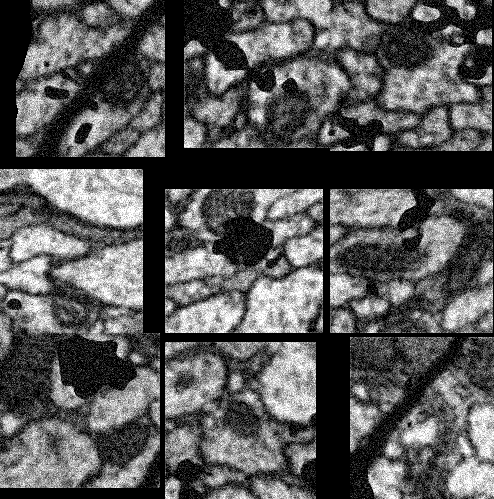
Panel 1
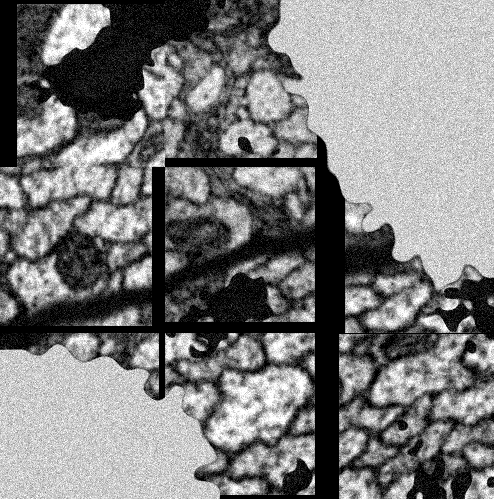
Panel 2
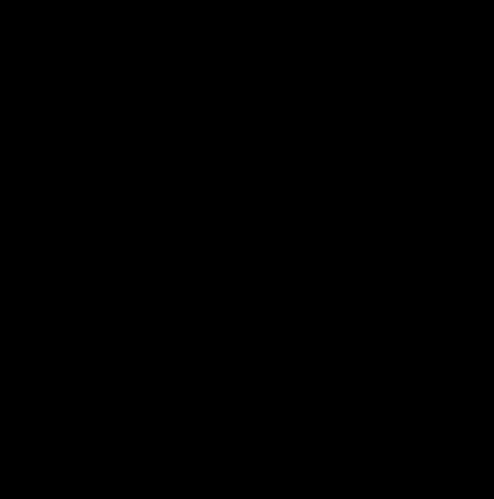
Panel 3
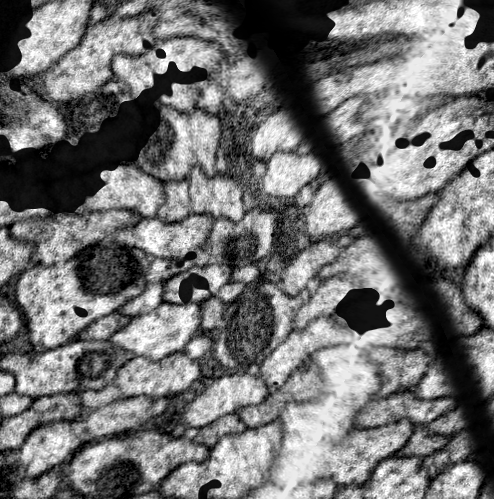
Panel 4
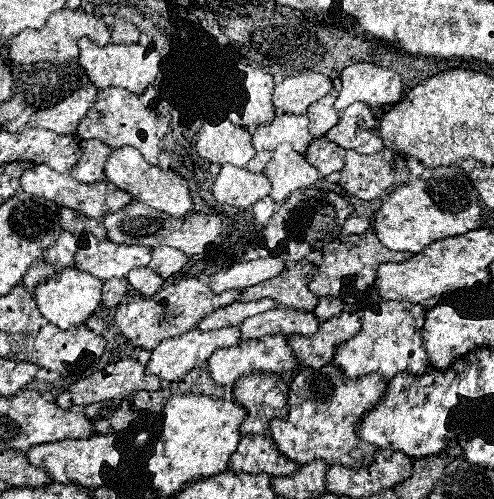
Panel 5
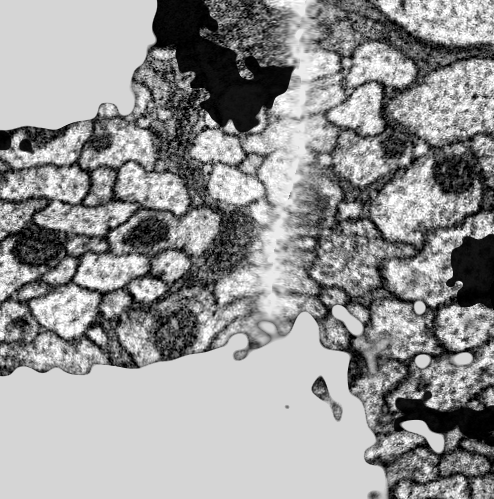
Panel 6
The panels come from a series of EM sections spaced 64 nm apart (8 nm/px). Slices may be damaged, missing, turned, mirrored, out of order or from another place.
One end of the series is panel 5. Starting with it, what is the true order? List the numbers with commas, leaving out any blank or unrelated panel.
5, 6, 1, 2, 4

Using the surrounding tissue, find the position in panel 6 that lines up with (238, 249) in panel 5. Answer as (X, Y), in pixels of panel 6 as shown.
(233, 251)

